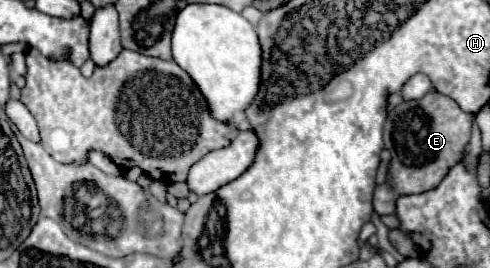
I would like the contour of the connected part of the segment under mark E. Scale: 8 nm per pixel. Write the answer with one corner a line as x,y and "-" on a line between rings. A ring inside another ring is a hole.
428,92
420,100
408,100
396,106
384,124
384,146
392,152
392,164
396,170
390,170
388,174
392,182
376,186
374,210
378,214
394,214
396,198
400,194
434,188
434,184
446,176
448,168
462,158
470,142
470,130
470,114
466,114
452,98
438,92

